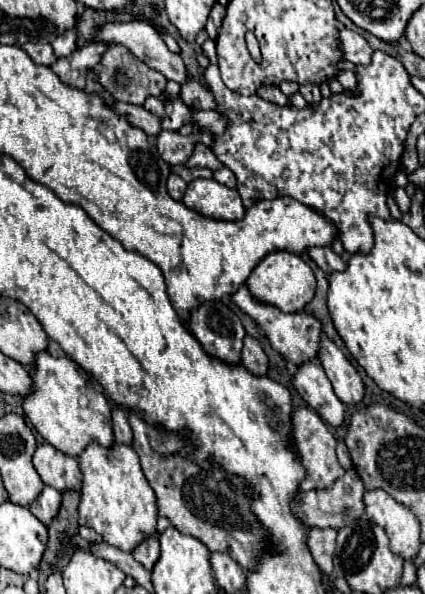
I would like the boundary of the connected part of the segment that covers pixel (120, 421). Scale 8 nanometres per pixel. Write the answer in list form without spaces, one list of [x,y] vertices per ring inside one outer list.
[[[113,406],[113,436],[115,436],[117,442],[123,442],[123,444],[131,446],[133,434],[131,434],[127,416],[125,416],[125,412],[119,406]]]

